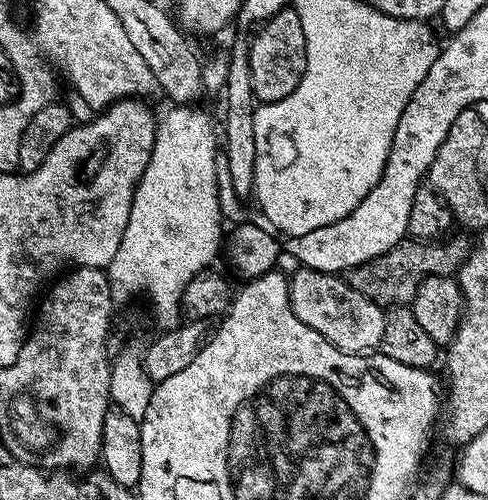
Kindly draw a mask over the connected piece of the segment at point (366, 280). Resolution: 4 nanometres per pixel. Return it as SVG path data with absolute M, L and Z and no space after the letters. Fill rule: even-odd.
M407 237L388 253L345 272L344 278L352 285L352 289L356 289L356 293L364 293L364 297L368 297L368 301L372 301L377 307L389 309L413 304L414 294L428 276L453 276L462 266L468 254L468 243L466 247L464 240L453 239L422 242L413 237Z

